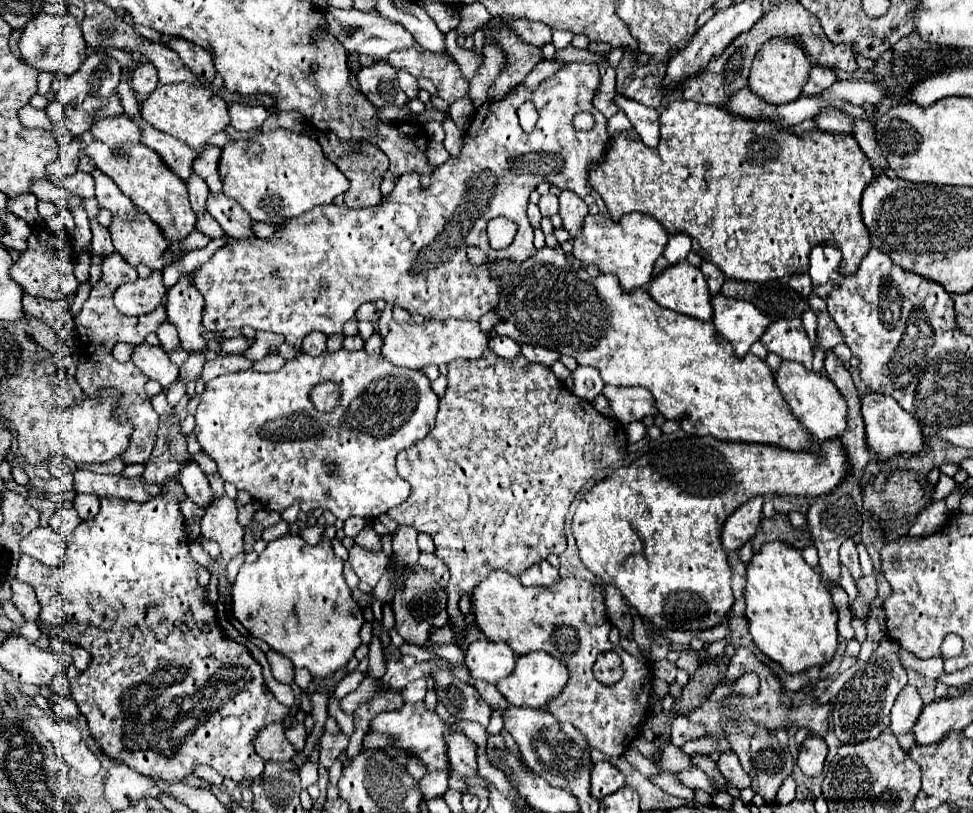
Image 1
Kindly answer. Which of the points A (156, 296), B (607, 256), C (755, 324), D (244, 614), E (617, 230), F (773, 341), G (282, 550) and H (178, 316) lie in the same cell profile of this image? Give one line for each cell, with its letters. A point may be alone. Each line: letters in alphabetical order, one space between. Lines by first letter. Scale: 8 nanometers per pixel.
A
B E
C
D G
F
H

